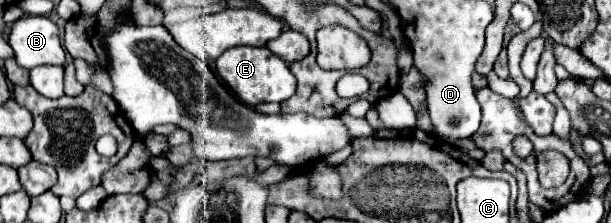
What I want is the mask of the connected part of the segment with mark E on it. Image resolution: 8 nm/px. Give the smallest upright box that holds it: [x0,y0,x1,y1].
[216,46,297,106]

